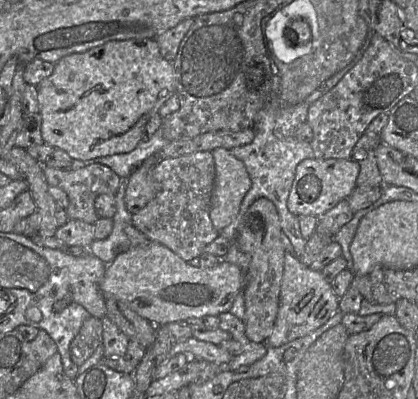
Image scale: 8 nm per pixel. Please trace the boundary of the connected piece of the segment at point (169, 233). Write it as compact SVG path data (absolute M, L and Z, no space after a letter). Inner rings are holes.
M212 151L162 159L153 169L153 178L161 184L161 190L145 207L133 214L132 224L150 240L165 245L187 262L199 257L204 247L220 234L210 219L215 177Z

